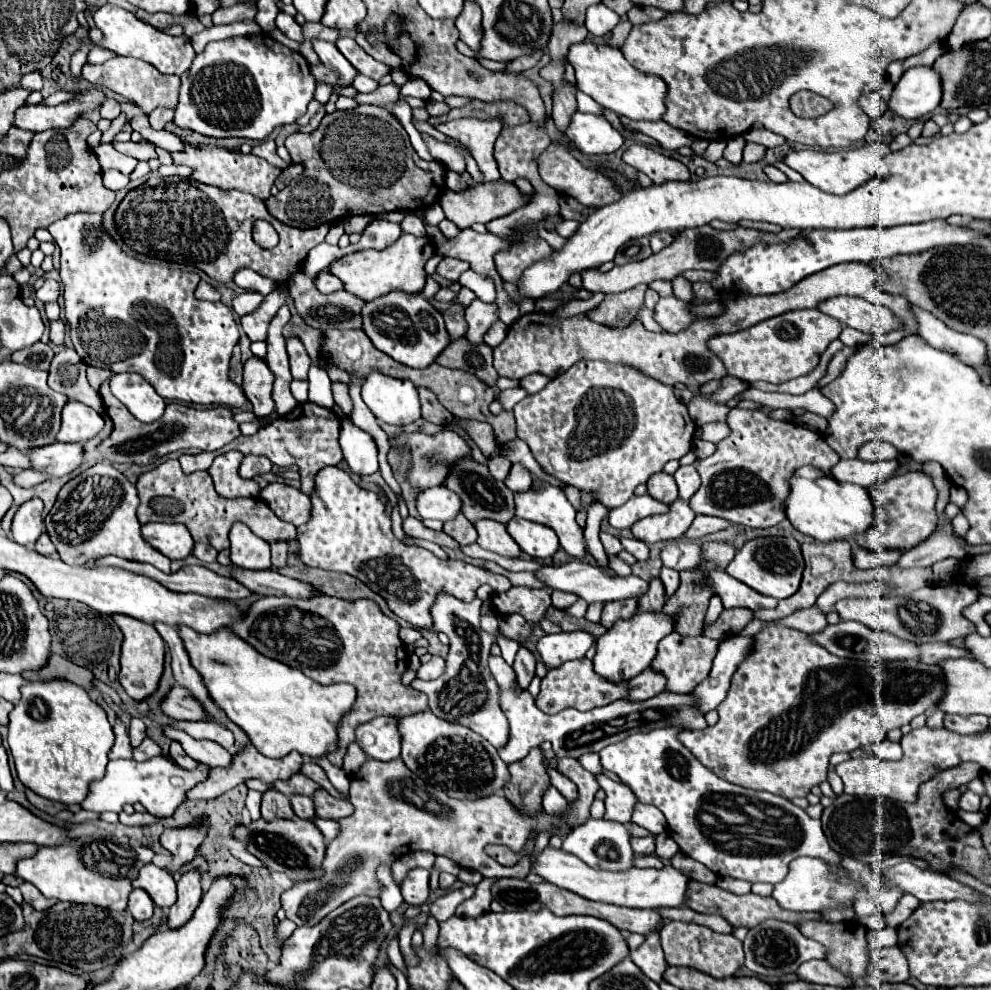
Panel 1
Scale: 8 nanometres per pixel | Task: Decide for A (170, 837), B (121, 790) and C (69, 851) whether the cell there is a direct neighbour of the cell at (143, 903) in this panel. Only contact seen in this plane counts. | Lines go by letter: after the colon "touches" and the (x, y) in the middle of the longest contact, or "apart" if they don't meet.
A: apart
B: apart
C: touches (128, 898)

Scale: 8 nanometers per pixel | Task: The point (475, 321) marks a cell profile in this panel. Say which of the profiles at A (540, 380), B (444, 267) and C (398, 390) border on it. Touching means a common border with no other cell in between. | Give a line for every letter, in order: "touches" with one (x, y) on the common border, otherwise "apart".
A: apart
B: apart
C: apart

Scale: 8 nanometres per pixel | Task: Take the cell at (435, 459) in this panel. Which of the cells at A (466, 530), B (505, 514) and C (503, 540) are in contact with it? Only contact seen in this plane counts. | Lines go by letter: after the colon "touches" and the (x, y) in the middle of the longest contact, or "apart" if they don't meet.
A: apart
B: touches (453, 464)
C: apart

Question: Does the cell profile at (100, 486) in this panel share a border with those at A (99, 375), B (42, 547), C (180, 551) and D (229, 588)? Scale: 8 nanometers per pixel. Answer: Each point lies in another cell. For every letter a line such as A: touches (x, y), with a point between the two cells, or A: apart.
A: apart
B: touches (51, 541)
C: touches (152, 546)
D: touches (133, 561)

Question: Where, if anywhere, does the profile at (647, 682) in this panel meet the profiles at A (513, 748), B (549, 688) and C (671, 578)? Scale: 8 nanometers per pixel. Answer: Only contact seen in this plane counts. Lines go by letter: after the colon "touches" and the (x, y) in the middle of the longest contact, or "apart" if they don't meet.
A: touches (643, 699)
B: touches (627, 690)
C: apart

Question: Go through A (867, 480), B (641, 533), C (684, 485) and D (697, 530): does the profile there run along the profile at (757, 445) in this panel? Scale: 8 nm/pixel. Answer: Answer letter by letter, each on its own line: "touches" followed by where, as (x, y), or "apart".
A: touches (834, 465)
B: touches (690, 508)
C: touches (700, 481)
D: touches (715, 516)

